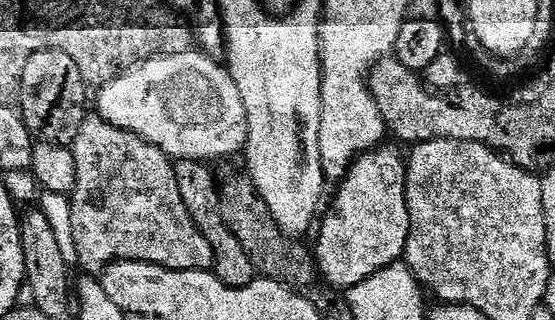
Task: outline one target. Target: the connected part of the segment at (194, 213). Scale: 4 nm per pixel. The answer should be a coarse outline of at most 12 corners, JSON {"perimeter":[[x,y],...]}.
{"perimeter":[[176,160],[182,202],[214,250],[216,277],[241,288],[258,273],[222,214],[217,173]]}

